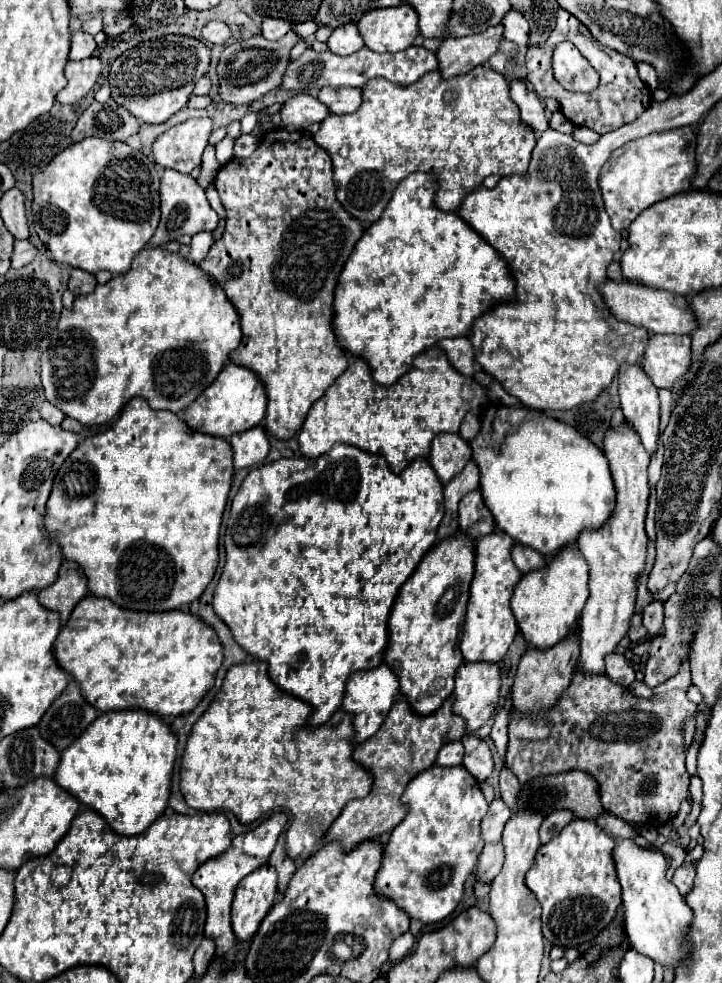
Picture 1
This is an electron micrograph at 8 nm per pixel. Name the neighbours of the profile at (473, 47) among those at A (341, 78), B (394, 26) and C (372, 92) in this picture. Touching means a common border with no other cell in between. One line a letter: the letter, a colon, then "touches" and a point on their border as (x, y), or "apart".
A: touches (438, 59)
B: apart
C: touches (459, 74)

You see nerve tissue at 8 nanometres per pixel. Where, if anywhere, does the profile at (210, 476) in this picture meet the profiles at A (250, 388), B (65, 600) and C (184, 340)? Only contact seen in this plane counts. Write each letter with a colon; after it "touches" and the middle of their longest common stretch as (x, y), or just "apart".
A: touches (200, 431)
B: touches (84, 572)
C: touches (148, 404)

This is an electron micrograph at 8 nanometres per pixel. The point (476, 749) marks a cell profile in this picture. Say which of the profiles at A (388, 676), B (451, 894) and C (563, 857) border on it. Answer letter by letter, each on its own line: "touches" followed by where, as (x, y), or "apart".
A: apart
B: touches (470, 773)
C: apart

